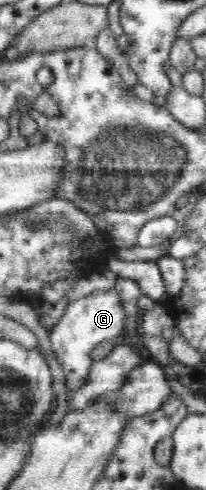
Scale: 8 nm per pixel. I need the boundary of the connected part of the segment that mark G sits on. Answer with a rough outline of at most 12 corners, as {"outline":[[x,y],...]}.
{"outline":[[116,289],[67,306],[50,347],[68,391],[86,382],[96,343],[119,341],[126,311]]}

